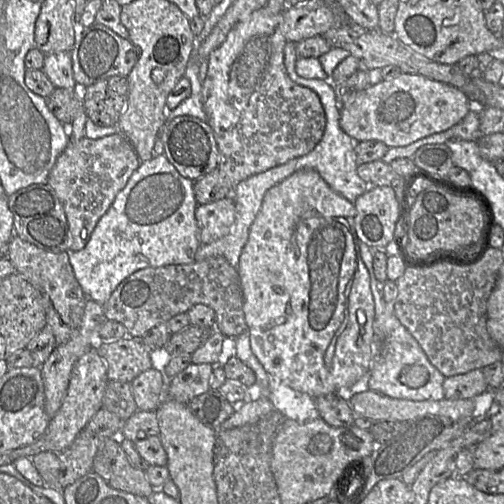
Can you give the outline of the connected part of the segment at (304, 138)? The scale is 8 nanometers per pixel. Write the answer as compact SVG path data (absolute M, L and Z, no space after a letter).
M263 8L238 22L224 42L213 50L202 82L202 104L219 151L218 169L235 186L248 177L308 154L321 140L326 114L319 96L310 88L293 82L284 65L287 40L282 33L283 13L268 14Z

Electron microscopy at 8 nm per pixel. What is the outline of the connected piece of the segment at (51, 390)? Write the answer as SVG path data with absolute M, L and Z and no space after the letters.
M87 299L84 314L79 328L74 332L73 337L60 346L56 346L49 358L40 367L45 392L45 411L52 419L59 410L68 389L72 369L78 359L90 348L98 343L98 331L107 320L103 312L103 305Z

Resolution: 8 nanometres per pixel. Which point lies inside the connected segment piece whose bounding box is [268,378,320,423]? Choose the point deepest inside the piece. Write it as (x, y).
(300, 407)

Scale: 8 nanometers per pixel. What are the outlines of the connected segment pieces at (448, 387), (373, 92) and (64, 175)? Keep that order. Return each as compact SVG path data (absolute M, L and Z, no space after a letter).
M482 369L447 377L443 382L444 398L473 399L488 389Z
M401 73L391 80L369 85L340 104L340 126L355 142L381 141L389 148L407 146L448 130L471 109L472 102L459 88L423 75Z
M121 132L98 139L83 137L69 140L47 179L47 184L55 191L66 214L72 235L69 250L79 251L85 247L97 222L125 187L140 162L133 146Z

